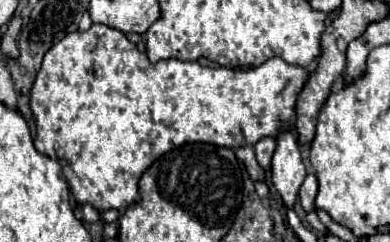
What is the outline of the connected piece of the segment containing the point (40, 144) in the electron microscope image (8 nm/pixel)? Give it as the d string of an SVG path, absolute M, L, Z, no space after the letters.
M92 24L90 30L86 32L72 32L68 36L64 36L58 44L54 44L54 48L50 48L50 52L46 52L42 68L36 76L36 82L32 86L32 112L34 112L34 120L36 120L36 150L52 160L56 160L58 164L62 164L64 176L72 196L76 198L78 204L92 204L98 212L106 212L110 208L116 210L124 210L130 204L140 200L138 194L138 180L140 176L146 172L146 168L160 158L162 154L166 154L172 148L178 148L182 144L188 142L206 142L206 144L214 144L214 146L224 146L224 148L238 148L238 146L254 146L260 138L264 136L274 136L274 132L278 132L278 124L290 124L290 128L294 126L294 102L296 96L300 92L300 88L304 86L308 78L308 72L300 66L290 66L286 64L282 58L270 58L268 62L264 62L258 68L250 68L250 70L230 70L230 68L212 68L212 66L202 66L198 62L182 62L176 58L170 60L160 60L158 64L152 64L146 56L146 52L138 52L138 48L126 40L126 36L122 36L120 30L114 30L110 26L102 26L102 24Z

